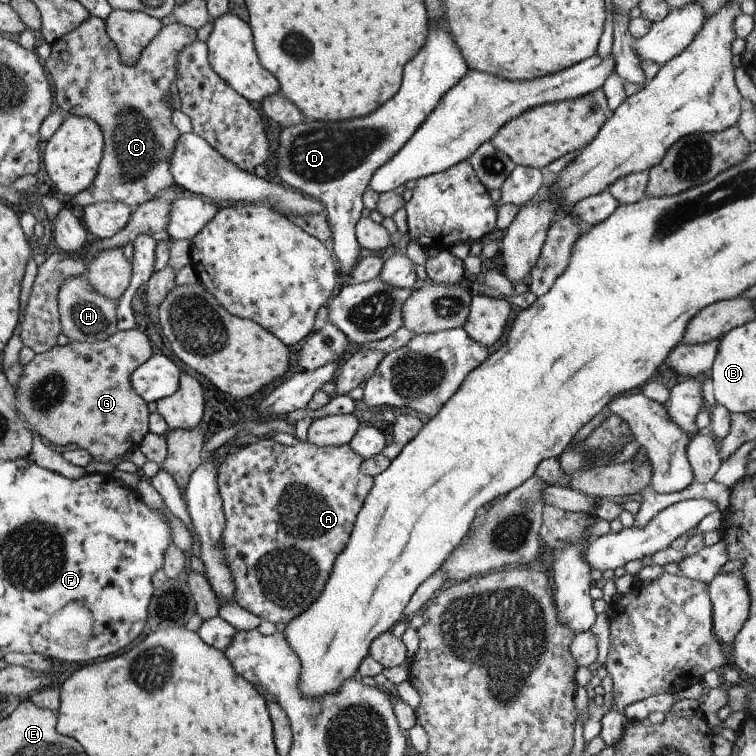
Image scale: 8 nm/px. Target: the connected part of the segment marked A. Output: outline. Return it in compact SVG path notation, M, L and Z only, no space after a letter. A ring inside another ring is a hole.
M259 439L229 453L217 467L224 514L221 544L234 582L235 602L271 624L286 624L320 594L373 477L359 470L363 459L348 444L318 447L298 442L286 447Z

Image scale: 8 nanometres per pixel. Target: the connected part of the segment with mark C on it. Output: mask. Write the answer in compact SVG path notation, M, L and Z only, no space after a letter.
M87 17L79 26L77 26L77 28L74 28L71 32L65 34L65 36L58 38L55 42L50 44L50 55L45 60L45 70L49 72L49 76L51 76L51 80L53 80L53 88L55 88L54 100L58 104L58 108L69 112L71 115L84 116L93 120L93 122L95 122L95 124L97 124L97 126L101 129L104 140L102 157L100 158L92 183L89 184L86 189L80 190L77 194L74 194L71 197L72 202L84 207L85 205L93 203L115 201L122 202L131 209L134 209L141 203L150 201L154 198L154 196L157 196L157 192L161 192L161 190L165 190L165 188L169 188L169 186L173 184L172 176L168 169L168 160L170 159L174 142L177 140L180 132L172 125L172 122L170 121L170 112L172 109L163 104L163 98L170 95L168 90L169 84L171 84L175 78L176 56L181 48L196 40L195 31L196 30L193 30L192 28L181 26L175 22L171 22L170 24L167 24L167 26L162 26L153 37L153 40L151 40L151 42L149 42L149 44L147 44L147 46L145 46L145 48L141 51L141 54L138 56L136 62L129 66L120 61L118 53L116 52L116 47L110 42L107 33L105 32L104 22L97 17Z

